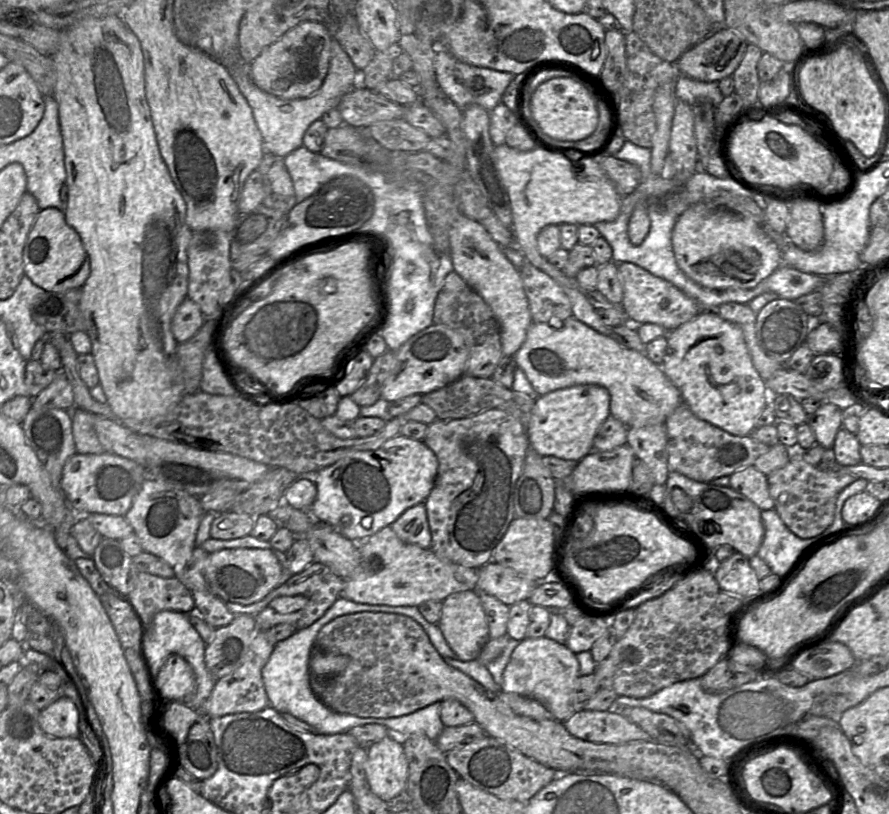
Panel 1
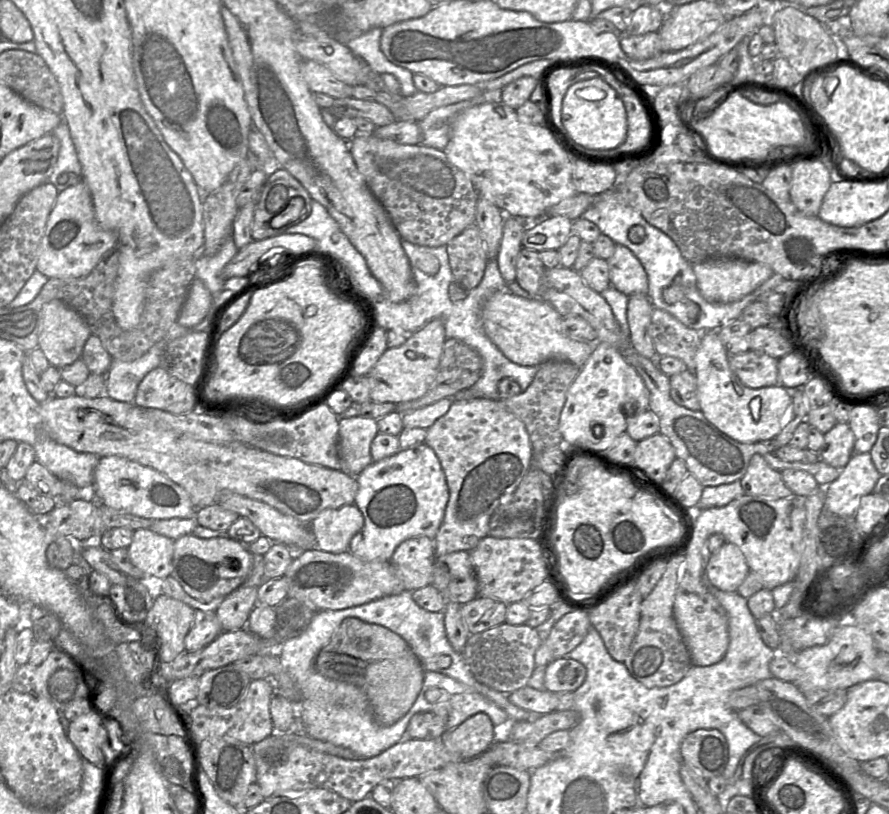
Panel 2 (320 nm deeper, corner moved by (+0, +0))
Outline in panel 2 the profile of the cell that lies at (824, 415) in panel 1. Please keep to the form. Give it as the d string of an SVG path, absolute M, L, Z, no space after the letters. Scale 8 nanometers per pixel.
M848 423L836 425L824 434L824 444L819 451L822 461L838 469L843 469L854 454L855 436Z

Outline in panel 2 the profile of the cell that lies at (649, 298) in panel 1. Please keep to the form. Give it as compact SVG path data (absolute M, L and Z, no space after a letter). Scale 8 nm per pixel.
M616 244L614 254L607 261L610 283L615 289L627 296L647 294L648 276L640 260L629 248Z

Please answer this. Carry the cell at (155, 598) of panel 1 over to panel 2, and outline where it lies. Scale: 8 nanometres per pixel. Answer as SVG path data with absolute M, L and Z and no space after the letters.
M162 593L154 598L152 608L138 630L142 633L142 640L146 646L155 650L158 664L169 663L185 652L185 637L194 618L195 610L189 605Z

